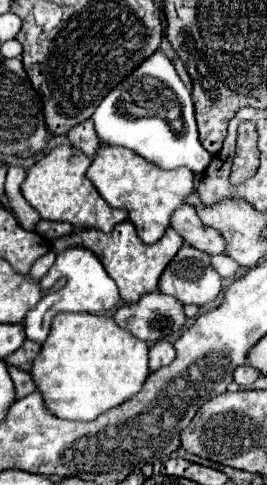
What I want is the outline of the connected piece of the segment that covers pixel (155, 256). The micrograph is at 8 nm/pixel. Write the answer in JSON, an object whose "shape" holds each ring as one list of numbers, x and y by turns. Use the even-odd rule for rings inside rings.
{"shape":[[126,220,126,222,120,222,110,234,104,234,104,232,98,232,98,230,90,228,90,230,78,230,74,234,70,234,70,236,58,238,58,240,52,242,52,250,56,254,60,254,60,252,64,252,64,250,68,250,72,246,82,246,82,248,94,252,98,256,98,260,102,262,102,266,106,268,106,272,110,274,110,278,116,282,122,300,126,304,136,304,138,298,142,298,144,294,150,294,150,292,158,290,158,280,160,280,166,264,170,264,170,260,180,250,182,242,184,240,174,232,174,228,168,228,166,234,156,244,146,246,136,236,134,224,130,220]]}

